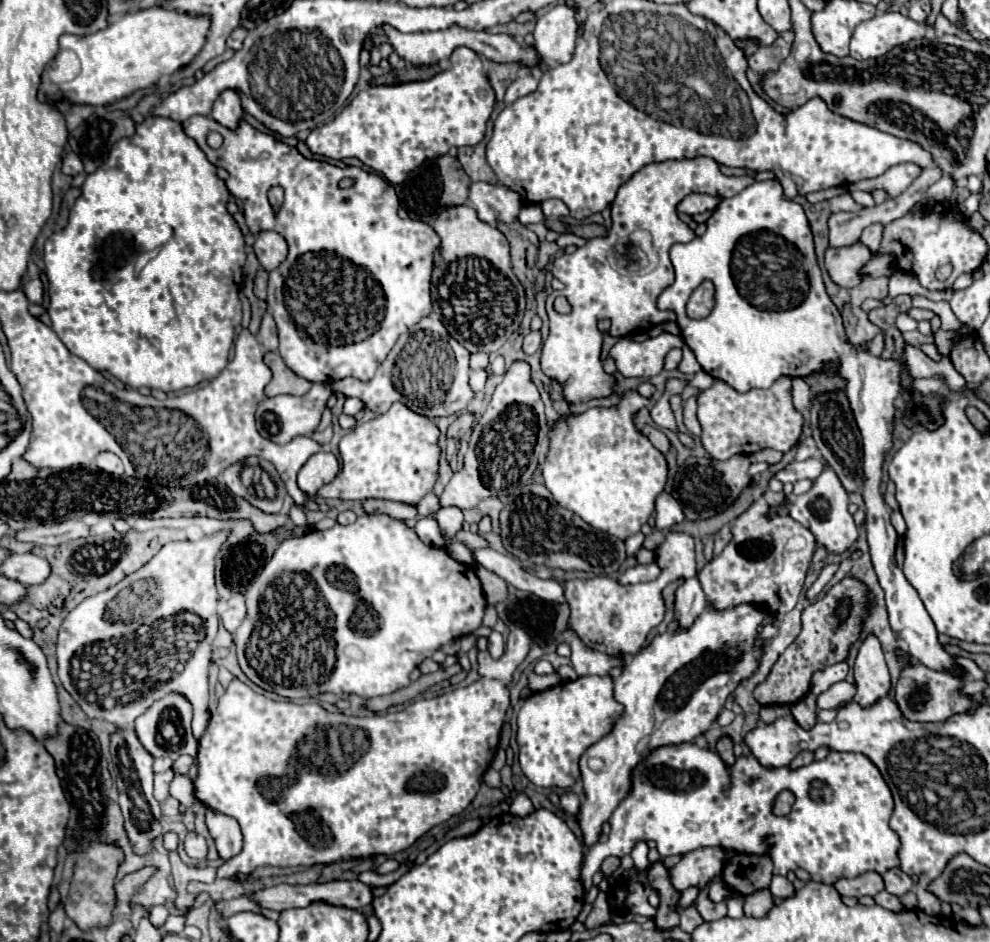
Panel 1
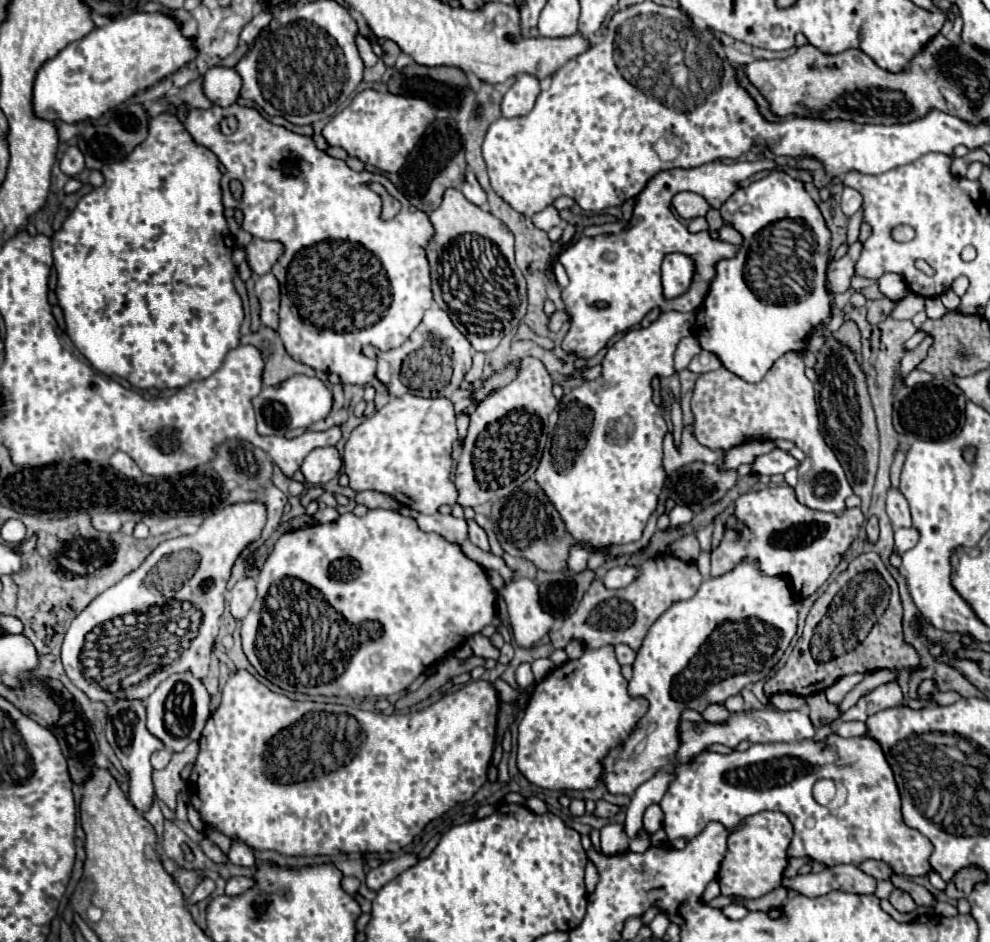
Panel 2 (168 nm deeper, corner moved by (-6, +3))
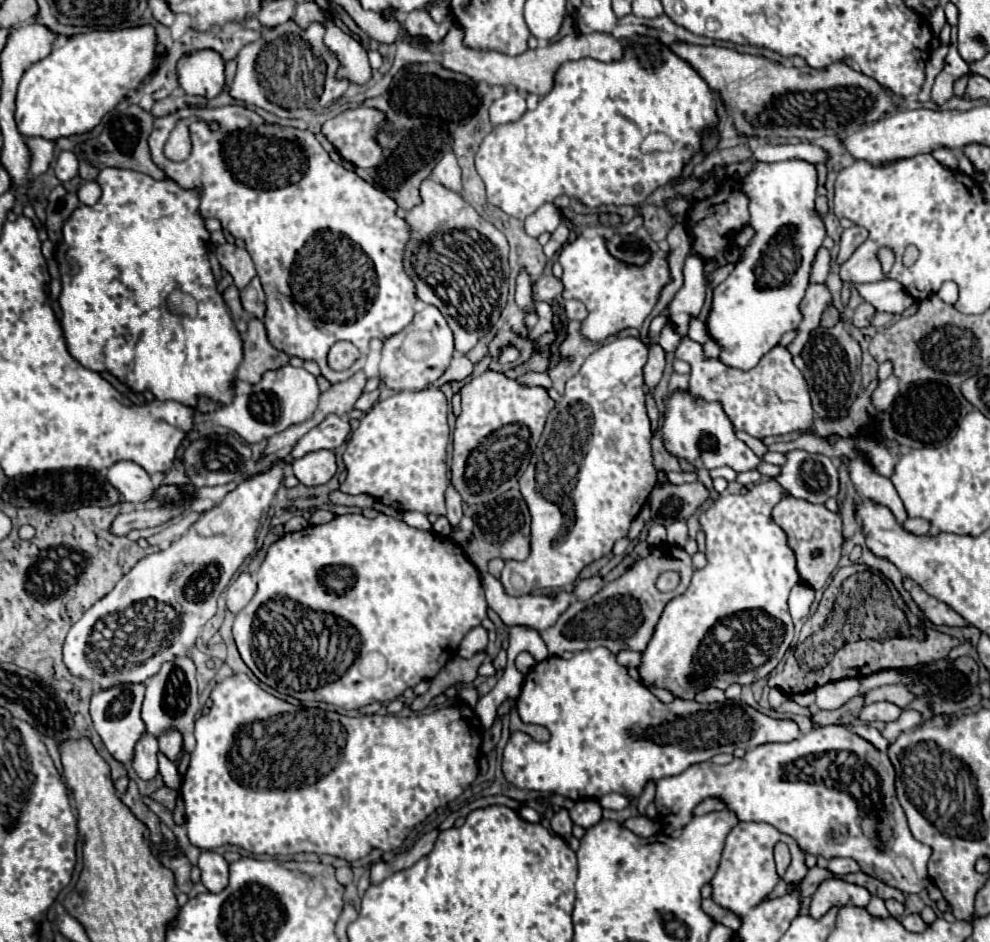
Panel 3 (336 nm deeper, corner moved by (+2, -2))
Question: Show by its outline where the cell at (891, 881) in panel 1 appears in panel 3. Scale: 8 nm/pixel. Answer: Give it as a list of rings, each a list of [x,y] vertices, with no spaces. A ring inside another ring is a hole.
[[[834,857],[834,859],[830,859],[828,869],[830,869],[832,873],[836,873],[836,875],[846,875],[846,873],[856,873],[856,871],[860,871],[860,867],[858,867],[858,863],[856,863],[854,859],[844,859],[844,857]]]

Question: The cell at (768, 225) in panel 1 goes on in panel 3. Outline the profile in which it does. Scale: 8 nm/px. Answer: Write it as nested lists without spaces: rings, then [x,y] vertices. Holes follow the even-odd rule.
[[[788,159],[778,163],[754,163],[752,171],[742,179],[742,191],[750,197],[750,225],[756,229],[754,239],[748,243],[744,259],[734,267],[726,281],[714,287],[714,303],[708,317],[708,333],[718,341],[722,355],[720,361],[748,371],[758,365],[760,357],[768,353],[774,345],[778,345],[780,337],[786,331],[792,331],[802,321],[802,313],[798,309],[804,291],[808,287],[810,267],[816,251],[820,249],[826,231],[824,223],[814,209],[818,187],[816,167],[808,161]]]

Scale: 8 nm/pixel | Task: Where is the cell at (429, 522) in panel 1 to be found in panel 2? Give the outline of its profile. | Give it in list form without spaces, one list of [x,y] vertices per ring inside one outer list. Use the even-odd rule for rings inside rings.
[[[414,514],[418,526],[424,532],[436,532],[448,542],[462,544],[468,540],[468,524],[464,518],[454,518],[452,514]]]

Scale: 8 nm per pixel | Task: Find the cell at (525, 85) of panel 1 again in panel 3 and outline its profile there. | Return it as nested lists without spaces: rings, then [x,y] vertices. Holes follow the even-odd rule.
[[[508,87],[508,91],[492,103],[490,121],[492,125],[504,125],[510,121],[518,121],[524,113],[526,113],[524,95],[518,93],[514,87]]]

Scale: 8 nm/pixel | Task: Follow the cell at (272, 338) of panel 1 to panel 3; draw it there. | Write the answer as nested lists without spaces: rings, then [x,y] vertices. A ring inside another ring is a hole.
[[[254,277],[254,279],[240,291],[240,299],[242,299],[244,309],[246,309],[252,317],[258,317],[258,319],[264,317],[264,311],[266,311],[264,291],[262,291],[262,285],[260,285],[258,277]]]

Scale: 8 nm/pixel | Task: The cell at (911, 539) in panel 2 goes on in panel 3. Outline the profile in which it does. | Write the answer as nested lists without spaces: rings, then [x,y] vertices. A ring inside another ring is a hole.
[[[908,519],[904,523],[904,529],[916,535],[926,535],[930,531],[930,521],[928,519]]]

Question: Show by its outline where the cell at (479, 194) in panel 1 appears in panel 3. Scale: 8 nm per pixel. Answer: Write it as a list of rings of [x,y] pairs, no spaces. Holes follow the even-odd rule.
[[[444,153],[432,171],[432,179],[440,181],[444,187],[452,191],[462,191],[462,177],[460,177],[460,167],[454,157],[454,153]]]

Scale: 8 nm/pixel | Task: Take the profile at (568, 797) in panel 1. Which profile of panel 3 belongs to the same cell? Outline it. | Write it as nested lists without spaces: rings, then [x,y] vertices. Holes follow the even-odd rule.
[[[560,809],[560,811],[552,817],[550,827],[552,827],[552,831],[554,831],[556,835],[560,835],[562,839],[568,839],[568,837],[572,835],[572,819],[570,819],[568,811],[566,811],[566,809]]]

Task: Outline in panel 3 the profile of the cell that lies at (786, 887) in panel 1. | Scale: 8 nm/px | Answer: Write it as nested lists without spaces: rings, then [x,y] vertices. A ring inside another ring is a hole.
[[[830,879],[830,881],[824,881],[814,893],[810,903],[810,915],[814,919],[820,919],[832,907],[846,907],[846,905],[866,907],[868,901],[870,901],[870,893],[864,887],[858,887],[840,879]]]

